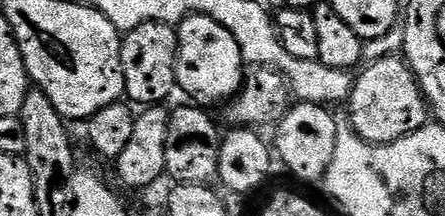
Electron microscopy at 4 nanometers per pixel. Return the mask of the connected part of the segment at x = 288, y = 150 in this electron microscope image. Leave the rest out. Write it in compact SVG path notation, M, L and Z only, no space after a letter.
M301 101L292 104L287 112L279 118L275 133L275 141L273 140L273 149L283 160L283 165L296 177L299 181L319 181L322 182L326 178L329 171L329 163L333 163L333 151L337 151L337 135L341 128L340 122L335 122L335 117L330 108L326 105L318 105L317 103L309 103Z

